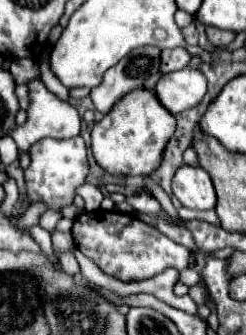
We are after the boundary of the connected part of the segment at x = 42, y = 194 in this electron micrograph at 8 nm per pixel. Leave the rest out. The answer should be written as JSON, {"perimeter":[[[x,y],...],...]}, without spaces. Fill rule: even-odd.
{"perimeter":[[[83,137],[61,139],[61,141],[41,139],[29,149],[29,157],[31,157],[31,163],[25,169],[25,185],[27,185],[25,203],[27,207],[31,207],[33,203],[45,203],[47,211],[41,215],[39,225],[47,231],[53,231],[57,221],[63,219],[61,209],[73,203],[77,195],[77,187],[81,187],[91,173],[89,161],[87,161],[87,147],[85,147]]]}

